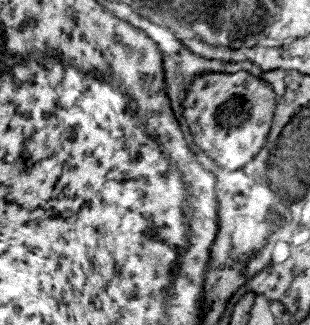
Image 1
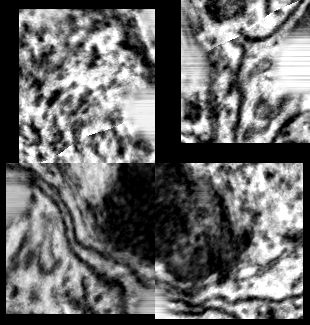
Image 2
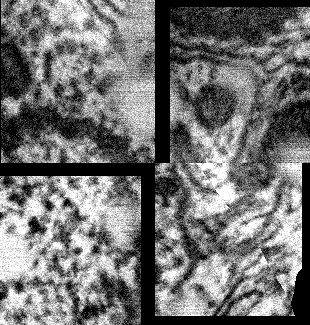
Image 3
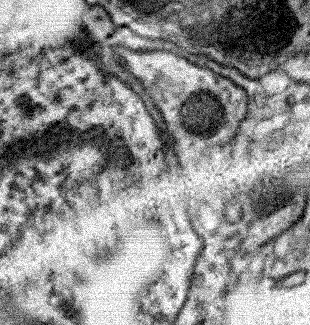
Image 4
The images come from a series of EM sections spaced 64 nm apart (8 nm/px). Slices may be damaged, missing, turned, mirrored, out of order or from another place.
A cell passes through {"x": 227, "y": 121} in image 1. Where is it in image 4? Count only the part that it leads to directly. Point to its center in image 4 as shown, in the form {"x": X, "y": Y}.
{"x": 200, "y": 109}

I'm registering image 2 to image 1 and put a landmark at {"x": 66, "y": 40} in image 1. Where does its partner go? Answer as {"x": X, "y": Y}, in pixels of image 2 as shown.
{"x": 38, "y": 291}

